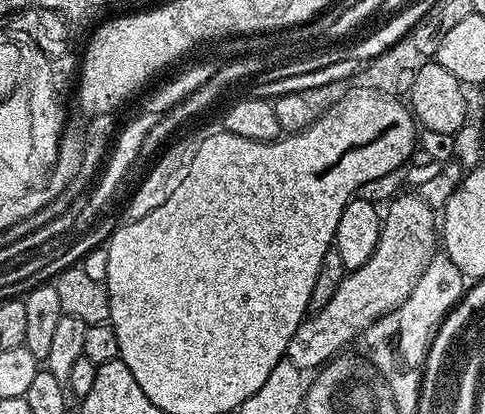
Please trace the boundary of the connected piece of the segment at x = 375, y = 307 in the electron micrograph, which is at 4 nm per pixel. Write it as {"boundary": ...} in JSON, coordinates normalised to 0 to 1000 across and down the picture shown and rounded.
{"boundary":[[[860,466],[825,473],[792,510],[788,560],[767,621],[715,662],[666,742],[625,771],[610,804],[602,804],[602,824],[594,824],[588,865],[633,901],[678,877],[691,857],[720,841],[713,836],[728,819],[736,821],[786,761],[814,751],[843,722],[858,679],[866,679],[897,614],[895,597],[899,606],[899,510]]]}

